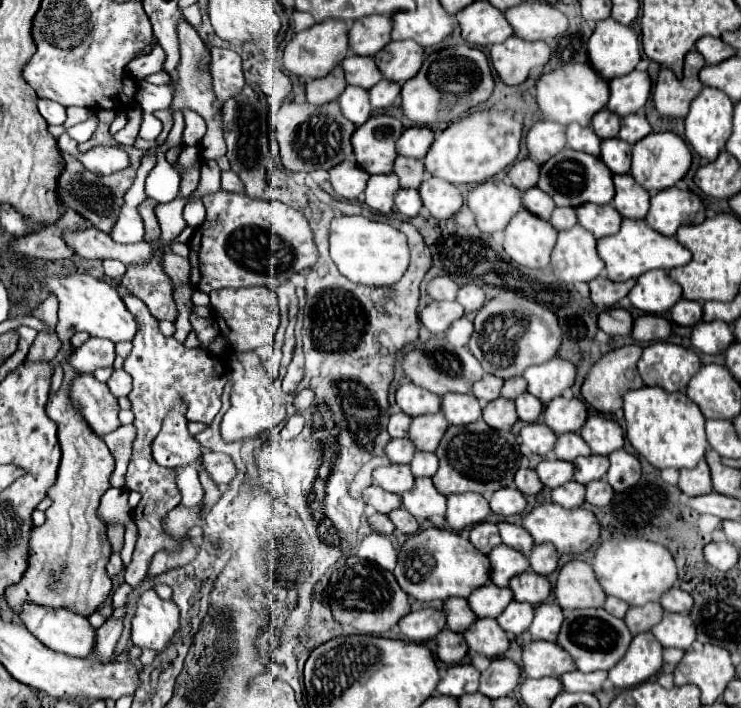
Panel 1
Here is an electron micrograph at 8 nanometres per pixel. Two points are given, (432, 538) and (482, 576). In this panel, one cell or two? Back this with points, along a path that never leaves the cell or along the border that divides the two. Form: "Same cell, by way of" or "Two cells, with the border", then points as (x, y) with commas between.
Same cell, by way of (468, 577)

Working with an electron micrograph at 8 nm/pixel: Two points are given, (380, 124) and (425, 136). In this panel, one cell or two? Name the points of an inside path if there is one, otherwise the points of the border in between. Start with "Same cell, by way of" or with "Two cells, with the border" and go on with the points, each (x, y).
Two cells, with the border (398, 156), (396, 150), (396, 142), (399, 140), (399, 137), (403, 134), (404, 129)

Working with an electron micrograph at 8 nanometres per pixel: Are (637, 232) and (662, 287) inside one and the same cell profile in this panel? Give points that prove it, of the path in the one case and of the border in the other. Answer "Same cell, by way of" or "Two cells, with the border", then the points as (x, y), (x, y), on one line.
Two cells, with the border (636, 278), (639, 278), (641, 275), (643, 275), (643, 273), (647, 273), (647, 271), (652, 271), (655, 269), (662, 269), (663, 271), (668, 272)

